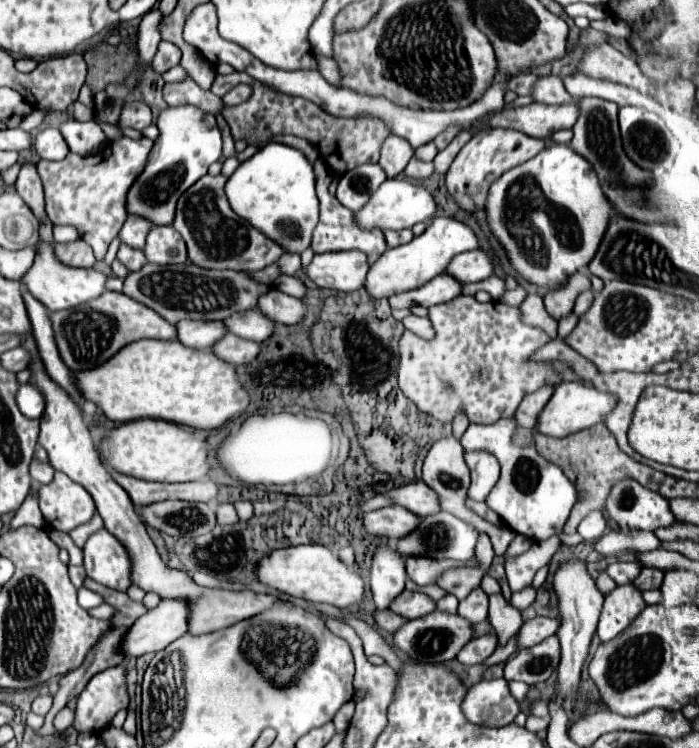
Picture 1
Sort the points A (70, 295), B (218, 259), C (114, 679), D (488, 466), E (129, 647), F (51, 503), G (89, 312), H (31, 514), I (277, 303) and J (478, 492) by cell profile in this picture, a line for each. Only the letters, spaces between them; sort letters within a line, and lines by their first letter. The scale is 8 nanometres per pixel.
A
B
C
D J
E
F
G
H
I

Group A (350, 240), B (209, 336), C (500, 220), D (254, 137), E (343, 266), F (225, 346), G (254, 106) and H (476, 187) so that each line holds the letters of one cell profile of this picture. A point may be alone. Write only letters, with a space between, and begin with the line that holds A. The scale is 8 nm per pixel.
A
B
C
D G
E
F
H

